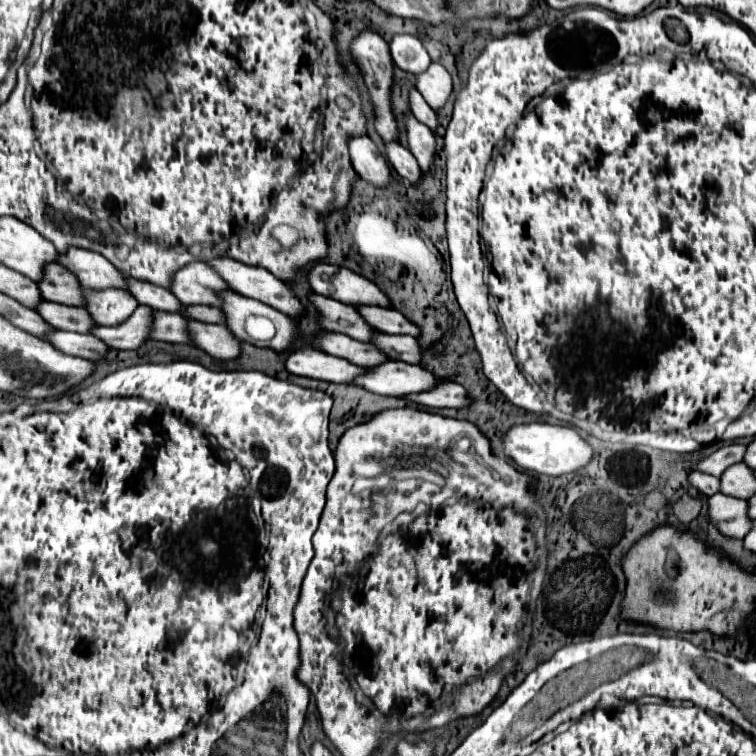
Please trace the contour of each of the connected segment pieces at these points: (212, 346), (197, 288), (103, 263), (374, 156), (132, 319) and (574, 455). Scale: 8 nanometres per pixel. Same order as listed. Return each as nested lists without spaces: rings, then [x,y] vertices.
[[[190,321],[188,335],[194,347],[206,351],[216,359],[234,359],[240,353],[240,341],[224,325]]]
[[[202,261],[188,263],[184,269],[178,269],[172,275],[172,283],[168,291],[182,303],[182,305],[196,305],[208,303],[216,305],[216,291],[222,291],[224,283],[220,283],[218,275],[212,275]]]
[[[68,247],[66,263],[62,265],[76,275],[84,289],[108,289],[108,287],[126,289],[120,271],[108,259],[94,251]]]
[[[350,137],[348,139],[348,155],[352,161],[354,171],[368,179],[370,183],[376,183],[376,187],[388,183],[390,179],[390,167],[384,155],[378,151],[378,147],[368,137]]]
[[[140,305],[124,323],[114,327],[96,325],[90,329],[90,333],[104,341],[110,349],[138,349],[148,339],[150,313],[150,307]]]
[[[520,423],[512,425],[504,437],[504,455],[512,459],[522,471],[540,473],[540,475],[566,475],[582,469],[588,459],[592,459],[592,447],[576,433],[572,427],[558,427],[548,423]]]

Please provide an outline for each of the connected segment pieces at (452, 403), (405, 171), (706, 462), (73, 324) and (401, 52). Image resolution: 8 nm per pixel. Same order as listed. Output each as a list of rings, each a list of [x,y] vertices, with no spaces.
[[[440,381],[428,391],[402,395],[402,399],[408,399],[418,405],[426,405],[426,407],[456,407],[456,409],[466,407],[470,403],[466,397],[466,389],[454,381],[444,381],[444,383]]]
[[[388,141],[386,145],[386,159],[390,161],[390,165],[396,169],[396,173],[404,179],[408,179],[410,183],[418,183],[422,177],[422,171],[416,163],[416,159],[410,155],[410,151],[406,147],[402,147],[396,141]]]
[[[734,443],[734,445],[724,445],[724,447],[720,447],[718,451],[714,451],[712,455],[700,459],[700,461],[694,465],[694,471],[702,471],[702,473],[708,473],[708,475],[720,477],[730,465],[742,461],[744,451],[746,451],[746,445],[738,445],[738,443]]]
[[[40,301],[36,307],[36,313],[40,313],[42,319],[54,329],[88,333],[88,327],[94,325],[90,315],[82,307],[68,307],[52,301]]]
[[[408,33],[394,35],[390,41],[390,53],[400,69],[414,75],[424,71],[424,67],[428,67],[430,63],[430,55],[416,35],[408,35]]]

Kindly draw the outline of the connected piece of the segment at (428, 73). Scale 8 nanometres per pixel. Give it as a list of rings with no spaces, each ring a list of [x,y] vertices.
[[[430,63],[430,67],[416,75],[416,89],[424,95],[430,107],[436,111],[444,107],[446,99],[452,93],[452,79],[450,73],[440,63]]]

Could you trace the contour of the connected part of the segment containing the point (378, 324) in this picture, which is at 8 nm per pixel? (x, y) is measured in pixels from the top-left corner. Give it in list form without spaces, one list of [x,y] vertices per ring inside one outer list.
[[[356,305],[356,311],[360,313],[360,317],[372,327],[378,329],[382,333],[390,333],[390,335],[412,335],[416,337],[416,327],[412,327],[412,323],[408,323],[408,319],[404,319],[404,315],[400,315],[400,311],[392,309],[392,307],[380,307],[380,305]]]

